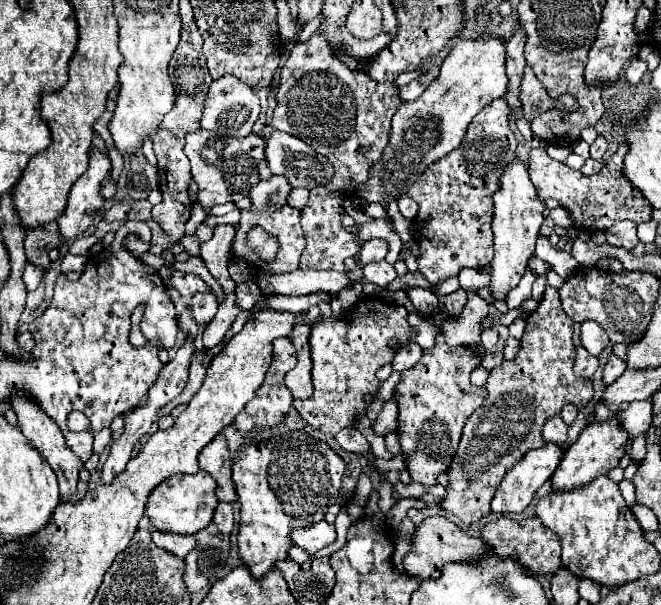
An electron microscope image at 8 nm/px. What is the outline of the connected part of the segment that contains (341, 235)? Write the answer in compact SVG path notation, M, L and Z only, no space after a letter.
M314 33L306 43L296 43L280 75L282 81L276 93L278 103L270 127L300 137L316 153L324 155L334 165L332 181L312 189L310 201L302 209L306 247L300 257L300 269L344 271L344 259L354 257L360 249L360 243L366 243L368 239L386 241L388 263L394 263L400 255L402 241L394 233L388 217L356 225L358 235L344 229L342 217L346 213L344 201L352 197L354 189L366 185L372 165L380 161L382 151L388 145L392 115L402 105L398 85L378 83L362 71L350 71L342 61L336 61L336 57L318 33Z

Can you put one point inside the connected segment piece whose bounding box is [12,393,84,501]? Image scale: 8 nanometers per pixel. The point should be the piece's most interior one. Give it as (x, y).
(46, 438)

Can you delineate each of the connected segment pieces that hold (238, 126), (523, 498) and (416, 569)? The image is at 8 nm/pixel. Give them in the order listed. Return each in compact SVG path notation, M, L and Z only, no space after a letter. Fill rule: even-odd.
M224 75L222 79L212 81L206 101L204 101L204 115L202 115L202 129L216 131L218 135L232 135L232 137L246 137L252 133L252 125L260 113L260 101L254 89L236 77Z
M546 443L544 447L540 449L532 449L528 451L502 479L500 487L496 489L494 493L494 499L492 499L492 511L496 513L522 513L530 501L534 499L534 493L538 491L538 487L542 487L550 477L552 473L556 471L560 459L564 455L564 445L562 447L556 447L556 443Z
M428 517L420 525L416 525L414 535L410 539L410 553L404 557L404 569L410 577L420 579L436 579L444 567L444 563L452 561L464 561L464 559L476 559L486 551L486 545L482 539L470 537L464 533L458 525L448 521L446 517Z

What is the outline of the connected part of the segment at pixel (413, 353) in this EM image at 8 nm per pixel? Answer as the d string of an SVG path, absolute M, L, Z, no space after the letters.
M408 343L396 353L392 367L394 367L394 371L402 373L402 371L410 369L412 365L416 365L420 361L420 357L422 357L422 347L418 343Z

